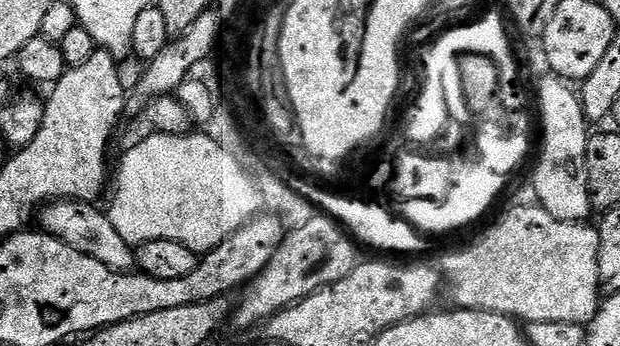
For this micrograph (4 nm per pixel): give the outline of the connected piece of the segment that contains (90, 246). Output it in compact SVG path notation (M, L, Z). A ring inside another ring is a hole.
M56 199L38 212L37 223L46 234L77 249L77 253L85 253L85 257L93 257L114 271L130 272L136 266L132 244L127 243L117 229L113 229L110 214L104 208L102 211L95 206L99 205L82 199Z

